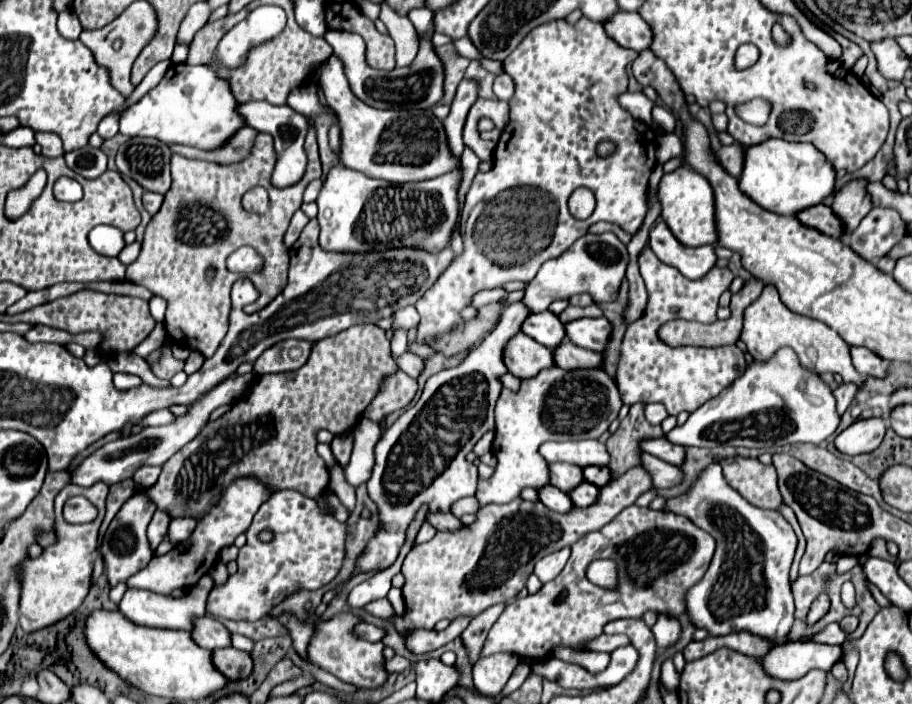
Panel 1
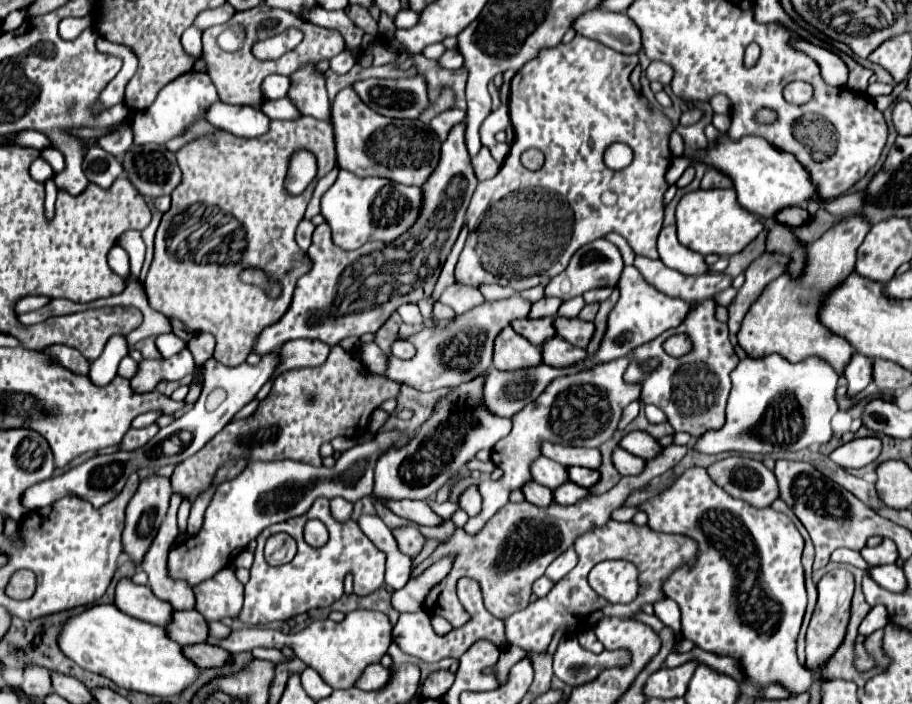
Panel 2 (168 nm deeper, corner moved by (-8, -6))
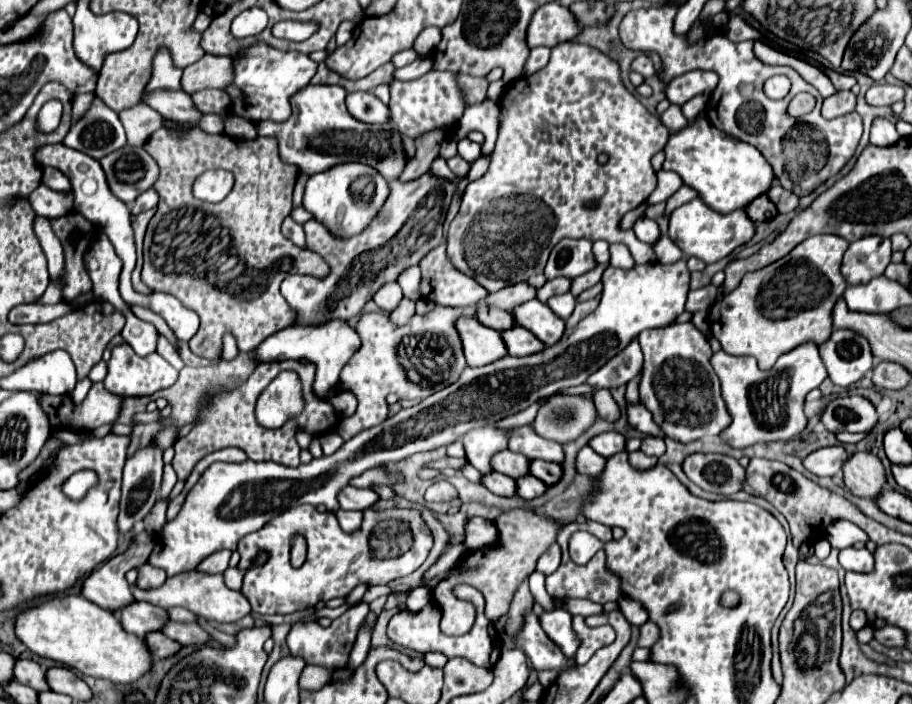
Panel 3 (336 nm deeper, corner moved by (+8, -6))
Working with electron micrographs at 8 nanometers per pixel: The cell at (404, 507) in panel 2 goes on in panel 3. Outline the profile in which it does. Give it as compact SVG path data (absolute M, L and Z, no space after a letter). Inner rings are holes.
M350 485L340 489L340 495L338 495L340 507L348 509L348 511L364 511L364 509L372 507L378 499L380 497L372 489L356 489Z

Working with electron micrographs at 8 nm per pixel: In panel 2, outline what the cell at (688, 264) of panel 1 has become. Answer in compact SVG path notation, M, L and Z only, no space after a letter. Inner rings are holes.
M676 225L662 227L658 235L658 253L666 267L680 271L682 275L704 275L708 273L708 263L704 255L680 245L676 239Z

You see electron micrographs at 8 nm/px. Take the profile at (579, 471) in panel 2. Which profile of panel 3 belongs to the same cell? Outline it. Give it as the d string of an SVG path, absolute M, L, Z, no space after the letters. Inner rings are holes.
M534 459L534 461L530 461L530 467L528 469L530 469L530 475L538 477L546 485L554 485L560 479L560 465L558 463Z

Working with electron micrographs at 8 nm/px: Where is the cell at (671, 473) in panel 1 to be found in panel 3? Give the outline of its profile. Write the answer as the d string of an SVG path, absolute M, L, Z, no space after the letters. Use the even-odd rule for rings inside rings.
M582 447L580 453L576 455L576 471L582 475L598 475L604 469L604 457L600 457L598 453L592 453L592 449Z

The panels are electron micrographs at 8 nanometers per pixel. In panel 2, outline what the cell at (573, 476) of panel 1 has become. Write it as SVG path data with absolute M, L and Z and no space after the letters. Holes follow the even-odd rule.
M538 457L534 463L532 463L532 477L536 483L556 491L560 485L568 483L570 477L568 477L568 469L548 457Z

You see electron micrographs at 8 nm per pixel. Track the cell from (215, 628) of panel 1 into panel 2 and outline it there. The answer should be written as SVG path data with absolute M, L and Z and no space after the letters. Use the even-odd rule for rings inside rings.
M196 609L176 611L174 623L172 623L172 627L168 627L168 633L182 647L196 645L196 643L208 643L208 635L210 635L208 623Z

